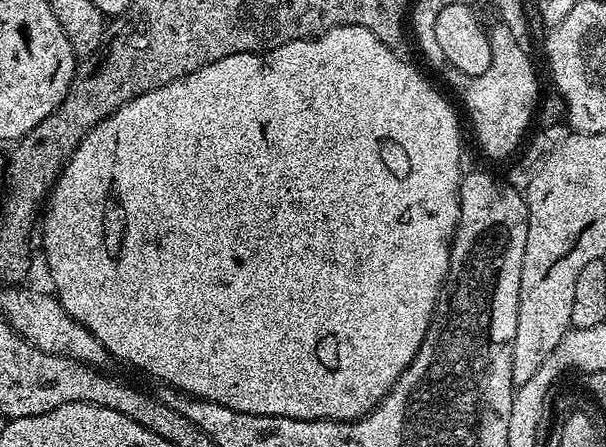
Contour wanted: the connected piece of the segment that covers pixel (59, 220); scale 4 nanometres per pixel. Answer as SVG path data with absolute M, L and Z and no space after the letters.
M334 26L315 38L293 40L289 44L281 44L262 54L238 54L225 56L225 60L213 60L213 64L205 64L197 68L197 72L189 72L161 88L153 88L117 108L101 124L97 124L81 140L81 144L67 159L64 167L55 179L46 199L45 209L41 214L41 234L43 230L43 254L47 257L47 270L51 273L53 293L59 302L101 344L115 359L120 358L139 370L144 370L151 378L163 382L168 387L182 390L192 398L203 398L207 402L216 402L225 408L233 408L246 414L261 416L281 416L297 420L325 420L326 422L352 422L367 414L384 394L388 394L393 384L409 368L409 364L417 356L421 344L427 335L439 293L447 280L447 260L451 249L451 240L455 237L455 225L459 223L459 118L455 110L406 62L395 55L392 47L386 46L369 28L360 26Z

